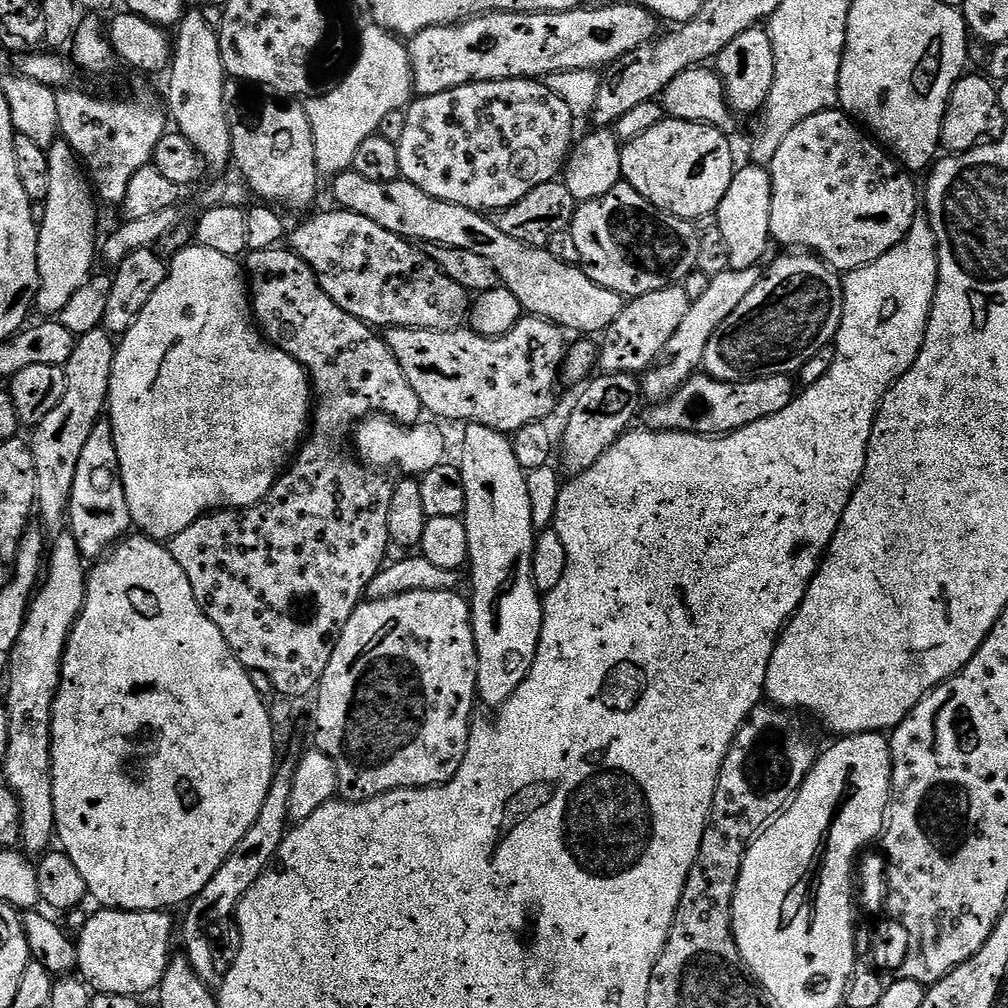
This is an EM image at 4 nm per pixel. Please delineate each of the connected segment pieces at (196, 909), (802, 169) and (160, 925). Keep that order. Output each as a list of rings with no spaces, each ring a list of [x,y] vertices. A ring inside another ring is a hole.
[[[277,778],[272,781],[270,794],[266,794],[266,802],[262,802],[262,811],[258,814],[254,826],[246,830],[242,842],[234,846],[234,851],[230,853],[230,858],[218,866],[218,874],[202,886],[202,890],[197,894],[195,900],[187,905],[188,913],[184,916],[184,948],[182,955],[194,966],[198,978],[205,982],[212,982],[217,979],[216,976],[216,952],[212,949],[212,940],[208,937],[208,931],[211,930],[212,924],[220,924],[224,919],[231,917],[236,911],[237,904],[258,882],[258,878],[268,869],[268,865],[276,859],[276,852],[280,844],[284,841],[285,835],[290,827],[288,819],[288,806],[290,804],[290,786],[291,779]]]
[[[831,110],[814,114],[790,130],[786,138],[782,138],[781,146],[778,147],[777,153],[767,166],[767,172],[772,178],[772,197],[770,198],[770,222],[769,230],[771,239],[780,244],[785,244],[788,250],[807,250],[825,260],[831,268],[836,269],[841,274],[847,274],[856,268],[866,266],[882,254],[886,254],[894,246],[898,246],[904,241],[904,235],[910,230],[910,226],[918,219],[916,212],[916,200],[918,204],[918,188],[911,175],[871,135],[866,134],[865,129],[857,124],[851,116],[840,110]]]
[[[101,907],[79,929],[76,964],[81,979],[93,993],[130,994],[141,997],[159,989],[173,955],[171,911],[122,912]]]

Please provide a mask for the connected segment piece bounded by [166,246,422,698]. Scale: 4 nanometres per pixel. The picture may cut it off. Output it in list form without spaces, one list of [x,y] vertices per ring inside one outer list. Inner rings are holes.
[[[277,246],[275,248],[267,248],[266,250],[258,250],[257,252],[249,251],[246,256],[246,283],[250,289],[250,299],[252,301],[252,315],[260,329],[265,336],[271,340],[274,346],[278,346],[286,354],[290,354],[290,358],[294,358],[302,365],[304,369],[308,371],[308,379],[312,385],[314,393],[314,407],[310,413],[311,428],[310,435],[301,443],[294,459],[289,463],[286,471],[277,479],[276,485],[262,497],[257,504],[250,506],[249,508],[222,508],[214,512],[207,513],[203,516],[199,516],[190,526],[186,526],[186,530],[182,530],[182,534],[172,537],[171,540],[167,541],[166,547],[168,553],[174,558],[174,562],[178,562],[178,566],[182,566],[182,570],[186,574],[186,578],[190,578],[190,590],[194,590],[194,598],[198,598],[198,606],[202,606],[202,610],[206,614],[206,618],[210,618],[210,622],[214,622],[214,626],[218,626],[218,630],[222,630],[222,638],[226,638],[226,642],[230,646],[230,650],[238,658],[238,662],[243,668],[248,669],[249,673],[257,674],[261,672],[274,687],[277,688],[279,695],[284,698],[297,698],[296,696],[308,696],[311,697],[313,693],[320,687],[320,679],[322,674],[326,670],[326,666],[330,662],[330,654],[334,650],[336,645],[336,639],[340,637],[340,631],[346,626],[346,622],[350,622],[350,614],[354,614],[354,610],[360,603],[365,599],[368,591],[368,583],[374,579],[380,573],[380,569],[384,567],[386,563],[386,557],[388,548],[390,549],[390,541],[388,539],[388,531],[386,530],[386,513],[390,510],[390,494],[392,493],[393,481],[387,480],[387,475],[381,474],[377,469],[365,467],[363,463],[355,455],[347,456],[340,448],[328,448],[328,436],[324,433],[324,428],[320,424],[346,424],[349,428],[355,427],[362,420],[367,420],[369,416],[389,416],[391,420],[395,420],[397,424],[407,424],[409,426],[417,423],[421,419],[422,409],[420,407],[420,399],[418,394],[414,394],[414,386],[410,386],[410,382],[406,382],[406,374],[402,374],[402,366],[398,366],[398,358],[394,358],[394,354],[390,350],[387,339],[377,329],[373,328],[371,324],[364,324],[358,318],[354,318],[354,314],[346,314],[346,310],[342,310],[342,306],[338,306],[334,302],[334,298],[330,298],[330,294],[326,294],[326,290],[322,290],[322,286],[318,282],[318,278],[314,274],[314,270],[310,270],[310,266],[306,266],[304,259],[300,257],[296,252],[289,250],[284,246]]]

